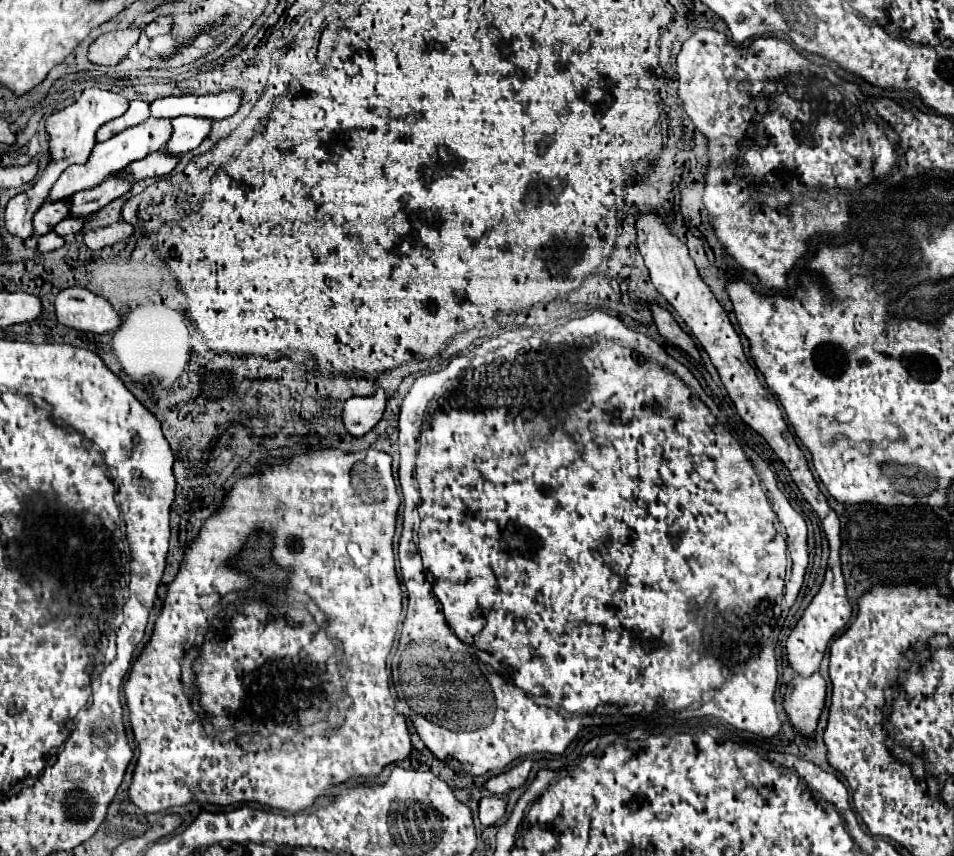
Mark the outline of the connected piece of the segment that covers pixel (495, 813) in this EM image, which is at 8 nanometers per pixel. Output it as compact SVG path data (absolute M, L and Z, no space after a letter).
M490 795L480 801L480 823L484 827L498 823L504 817L504 813L506 813L506 801L502 797Z

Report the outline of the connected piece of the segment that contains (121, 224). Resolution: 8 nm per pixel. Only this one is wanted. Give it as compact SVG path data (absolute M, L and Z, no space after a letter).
M118 221L118 223L112 223L108 227L88 229L88 231L84 231L84 243L90 249L102 249L102 247L114 245L114 243L130 237L132 229L134 227L130 223L126 223L126 221Z

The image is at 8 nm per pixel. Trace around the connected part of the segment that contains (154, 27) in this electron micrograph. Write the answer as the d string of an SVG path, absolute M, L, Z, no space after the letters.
M158 19L158 21L154 21L154 23L150 23L150 25L146 25L144 27L144 31L146 31L146 35L152 39L152 37L158 37L158 35L164 35L164 33L170 33L170 27L166 29L166 23L162 21L162 19Z

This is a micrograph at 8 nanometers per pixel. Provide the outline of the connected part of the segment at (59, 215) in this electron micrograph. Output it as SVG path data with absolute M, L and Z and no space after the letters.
M56 201L56 205L42 205L34 215L34 233L44 235L54 229L66 217L66 201Z

